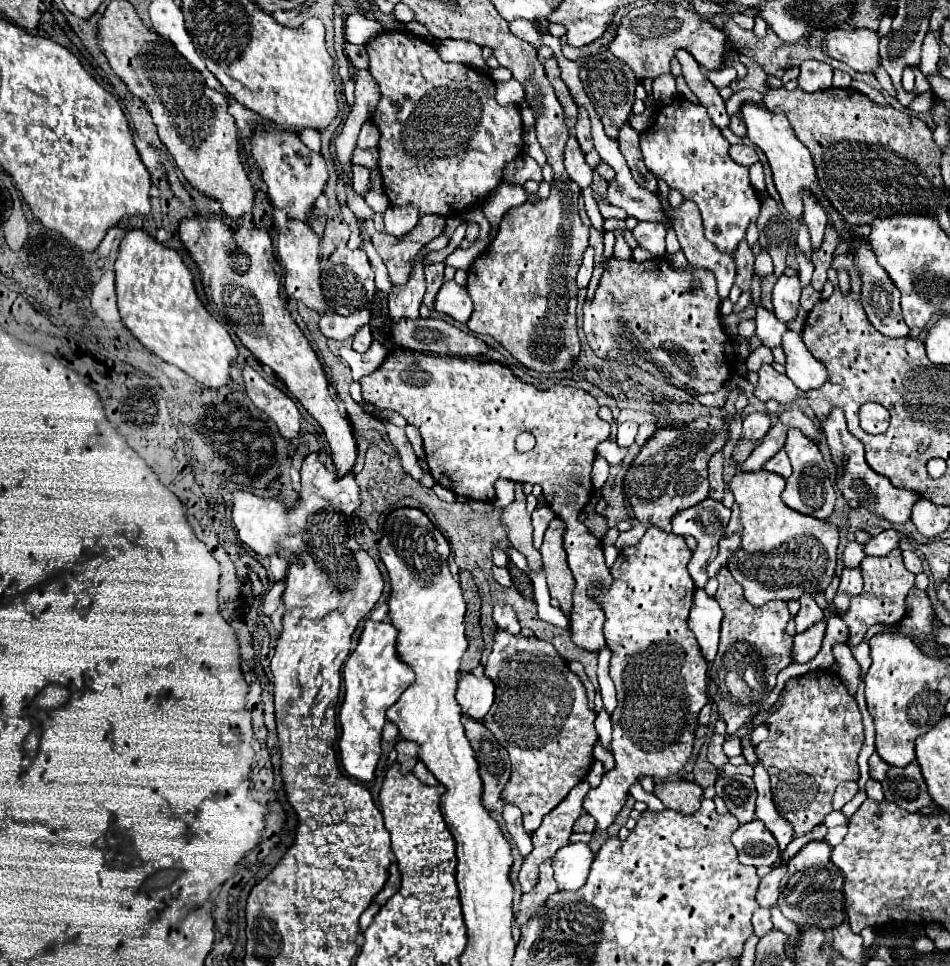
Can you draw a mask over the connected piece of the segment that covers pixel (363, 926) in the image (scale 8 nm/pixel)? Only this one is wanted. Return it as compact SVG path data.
M373 902L364 913L360 916L360 931L364 932L372 923L374 915L379 911L382 906Z

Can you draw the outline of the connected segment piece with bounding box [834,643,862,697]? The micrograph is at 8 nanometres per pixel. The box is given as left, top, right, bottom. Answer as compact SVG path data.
M844 643L834 645L834 657L836 657L836 663L838 663L838 667L840 667L838 677L840 677L842 683L846 685L848 695L854 697L856 691L858 691L858 685L860 685L860 681L862 681L860 665L858 665L858 661L852 657L850 649L848 649Z

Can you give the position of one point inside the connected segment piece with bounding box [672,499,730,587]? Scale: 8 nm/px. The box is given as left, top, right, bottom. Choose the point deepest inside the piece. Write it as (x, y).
(706, 521)

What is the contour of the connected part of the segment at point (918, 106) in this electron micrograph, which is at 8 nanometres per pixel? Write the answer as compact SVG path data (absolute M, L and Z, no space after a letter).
M916 93L916 97L908 105L908 109L914 111L914 113L924 113L924 111L930 109L930 105L932 105L932 95L930 93Z

